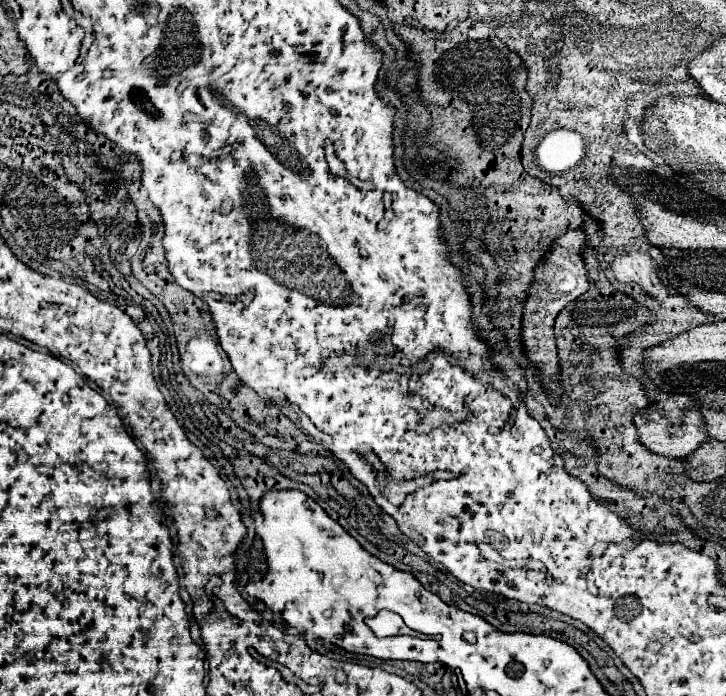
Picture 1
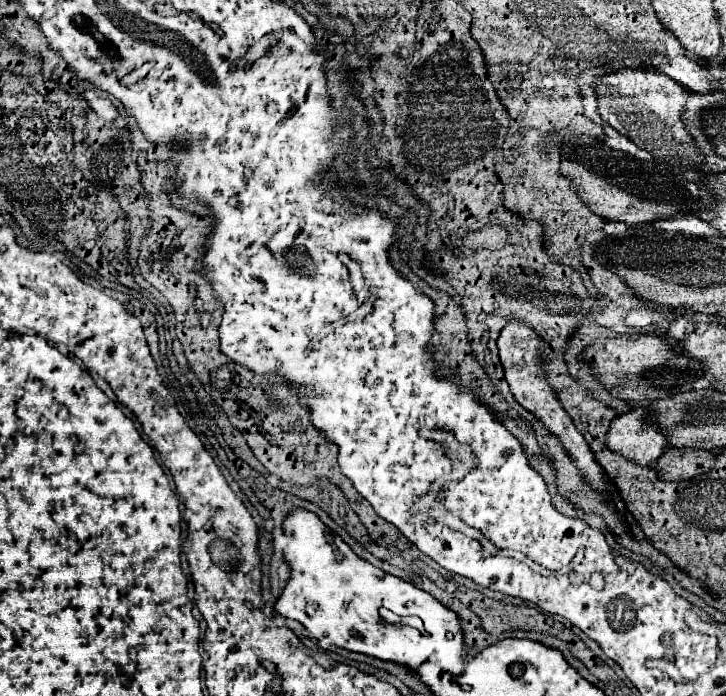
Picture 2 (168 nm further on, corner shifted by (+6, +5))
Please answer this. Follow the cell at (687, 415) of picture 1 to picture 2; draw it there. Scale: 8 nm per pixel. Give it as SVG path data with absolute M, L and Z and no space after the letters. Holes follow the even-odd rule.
M642 407L626 415L618 415L606 433L606 447L628 461L634 461L642 467L654 463L658 455L666 449L666 439L650 427L642 427Z

